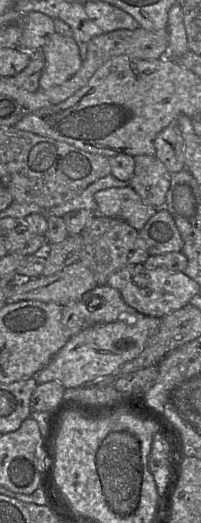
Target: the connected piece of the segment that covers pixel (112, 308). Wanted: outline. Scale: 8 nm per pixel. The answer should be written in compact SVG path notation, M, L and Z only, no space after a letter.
M98 285L94 289L86 292L82 300L87 304L91 298L98 296L101 298L101 305L90 314L90 326L95 324L112 323L125 318L136 318L139 314L130 307L122 298L120 292L108 285Z

